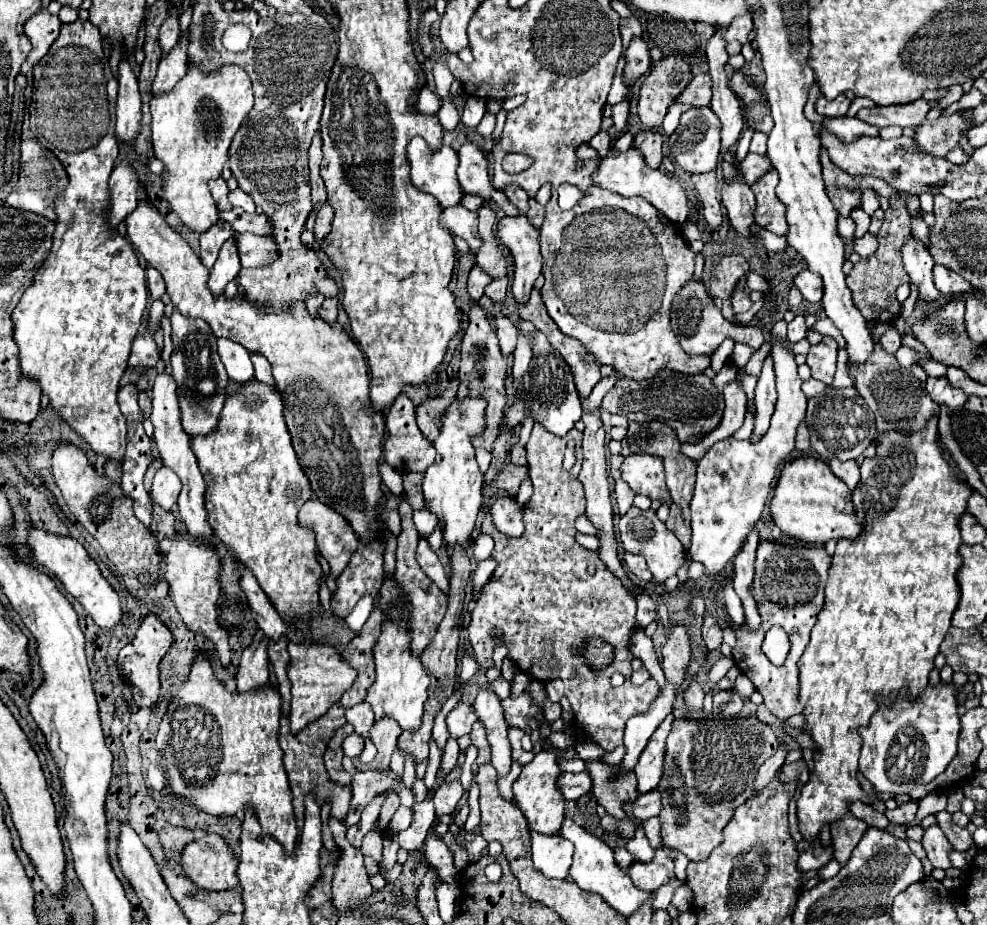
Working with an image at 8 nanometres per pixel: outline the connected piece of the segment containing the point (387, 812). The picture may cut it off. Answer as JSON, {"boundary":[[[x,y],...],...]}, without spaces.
{"boundary":[[[392,790],[384,792],[384,804],[382,804],[380,816],[378,816],[378,820],[374,822],[372,830],[378,830],[378,832],[388,830],[388,824],[390,824],[390,820],[392,820],[392,816],[394,816],[394,812],[398,810],[398,806],[400,806],[400,798],[398,798],[398,794],[396,794],[396,792],[392,792]]]}

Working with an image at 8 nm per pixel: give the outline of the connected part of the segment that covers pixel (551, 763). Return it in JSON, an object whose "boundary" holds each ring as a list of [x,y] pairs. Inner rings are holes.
{"boundary":[[[542,750],[534,756],[532,762],[528,762],[522,768],[520,778],[514,782],[514,798],[520,804],[520,810],[524,812],[526,820],[528,820],[528,828],[542,832],[542,834],[556,834],[562,826],[564,820],[564,796],[560,794],[556,782],[558,776],[562,774],[560,764],[558,764],[558,756],[552,750]]]}

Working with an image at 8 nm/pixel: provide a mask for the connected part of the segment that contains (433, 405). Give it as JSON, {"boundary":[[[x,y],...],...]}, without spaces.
{"boundary":[[[452,376],[448,388],[442,388],[434,394],[430,394],[420,406],[416,406],[416,422],[422,434],[434,442],[438,438],[438,428],[440,428],[440,416],[444,414],[446,406],[456,398],[460,378]]]}

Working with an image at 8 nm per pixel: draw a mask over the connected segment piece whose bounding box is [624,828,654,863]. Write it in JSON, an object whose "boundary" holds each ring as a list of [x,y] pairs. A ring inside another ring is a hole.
{"boundary":[[[639,828],[635,832],[634,838],[627,841],[624,847],[634,856],[635,859],[638,859],[641,862],[651,862],[654,857],[654,849],[650,846],[642,828]]]}

